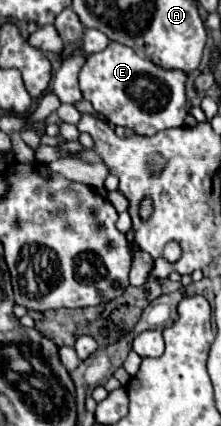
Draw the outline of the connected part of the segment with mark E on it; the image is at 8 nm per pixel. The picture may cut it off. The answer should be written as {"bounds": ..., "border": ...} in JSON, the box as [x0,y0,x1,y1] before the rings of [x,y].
{"bounds":[80,42,188,136],"border":[[[110,42],[106,50],[90,54],[80,70],[80,90],[84,100],[92,102],[92,106],[102,112],[108,122],[132,128],[140,136],[154,136],[160,130],[184,124],[186,80],[188,74],[182,70],[164,70],[120,42]]]}

